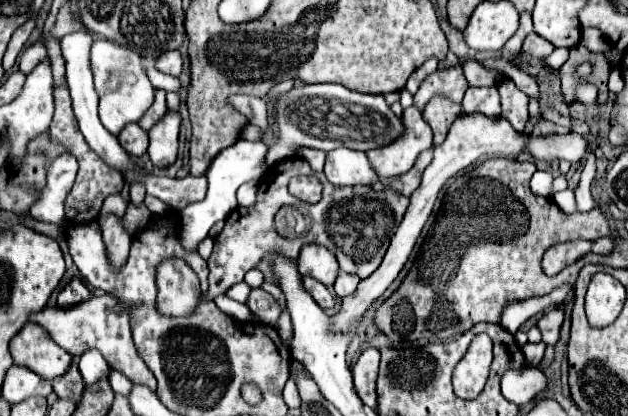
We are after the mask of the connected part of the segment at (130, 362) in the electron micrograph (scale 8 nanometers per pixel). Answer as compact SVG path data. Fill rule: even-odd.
M101 295L101 297L91 297L79 305L71 305L71 307L59 307L59 305L45 307L39 313L31 313L29 321L47 329L51 339L57 345L61 345L65 351L69 351L71 355L81 355L83 351L95 347L101 351L101 355L105 357L109 367L127 375L135 383L147 385L151 391L157 389L155 377L151 377L151 371L147 369L145 362L137 353L131 333L130 317L127 317L127 309L115 297Z

